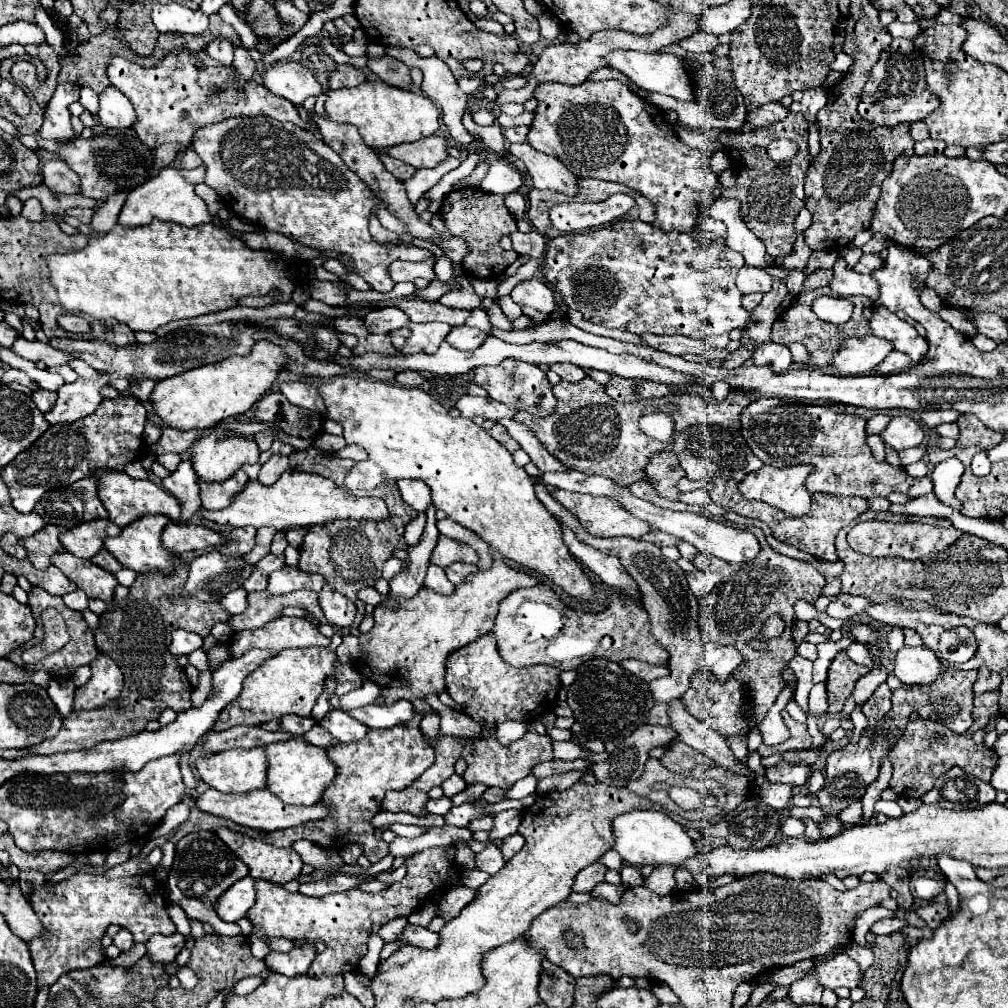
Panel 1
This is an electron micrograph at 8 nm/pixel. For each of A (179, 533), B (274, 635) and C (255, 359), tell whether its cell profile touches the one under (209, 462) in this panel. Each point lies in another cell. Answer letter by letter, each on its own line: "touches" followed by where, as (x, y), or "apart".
A: apart
B: apart
C: touches (217, 423)

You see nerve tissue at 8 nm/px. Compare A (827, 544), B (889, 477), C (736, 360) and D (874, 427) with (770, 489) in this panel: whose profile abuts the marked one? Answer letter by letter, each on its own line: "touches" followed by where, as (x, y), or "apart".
A: touches (772, 506)
B: touches (796, 465)
C: apart
D: apart

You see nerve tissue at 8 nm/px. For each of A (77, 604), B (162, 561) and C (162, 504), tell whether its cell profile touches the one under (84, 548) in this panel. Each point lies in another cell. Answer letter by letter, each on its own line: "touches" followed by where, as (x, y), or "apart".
A: apart
B: touches (110, 536)
C: touches (114, 523)

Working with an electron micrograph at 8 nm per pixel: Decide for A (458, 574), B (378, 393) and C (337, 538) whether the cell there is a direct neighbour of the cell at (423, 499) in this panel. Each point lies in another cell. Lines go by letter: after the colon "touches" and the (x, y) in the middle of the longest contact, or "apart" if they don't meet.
A: apart
B: touches (422, 481)
C: touches (408, 504)

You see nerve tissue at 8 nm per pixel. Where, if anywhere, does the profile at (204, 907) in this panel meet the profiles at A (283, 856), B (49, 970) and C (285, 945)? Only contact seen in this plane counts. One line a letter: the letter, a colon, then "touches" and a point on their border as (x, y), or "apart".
A: touches (232, 851)
B: touches (165, 893)
C: apart

